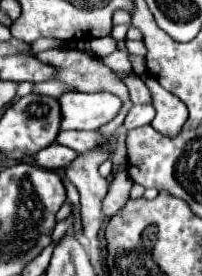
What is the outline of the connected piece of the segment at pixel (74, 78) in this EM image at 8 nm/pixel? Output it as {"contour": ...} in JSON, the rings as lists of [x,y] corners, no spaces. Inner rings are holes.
{"contour":[[[49,49],[49,51],[43,51],[43,53],[39,53],[37,55],[37,59],[41,59],[41,61],[45,61],[45,63],[49,63],[49,65],[55,65],[57,69],[59,69],[59,75],[57,75],[57,79],[59,81],[63,81],[63,83],[69,83],[69,85],[73,85],[73,87],[77,87],[79,91],[89,91],[89,89],[93,89],[93,91],[109,91],[109,93],[113,93],[113,95],[119,95],[121,99],[123,99],[123,109],[121,109],[121,113],[113,119],[113,121],[109,121],[107,125],[103,125],[99,131],[101,133],[105,133],[105,137],[113,137],[115,135],[115,131],[117,131],[117,127],[123,123],[123,119],[125,119],[125,115],[127,115],[127,111],[131,109],[131,101],[129,101],[129,91],[127,91],[127,87],[125,87],[125,83],[121,83],[115,75],[113,75],[113,71],[109,71],[103,63],[99,63],[93,55],[89,55],[87,51],[63,51],[63,49]]]}

